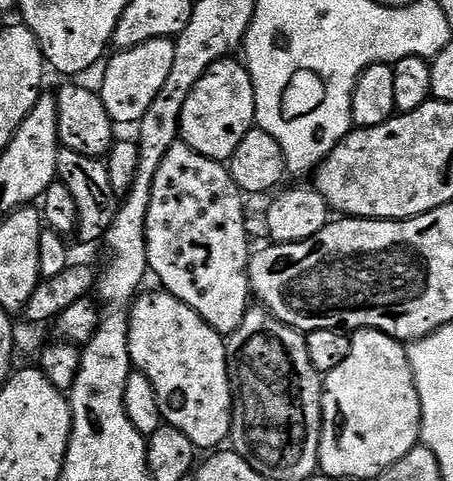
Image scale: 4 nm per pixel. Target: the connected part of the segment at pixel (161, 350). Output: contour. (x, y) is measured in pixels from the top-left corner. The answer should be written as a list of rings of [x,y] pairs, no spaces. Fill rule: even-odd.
[[[155,288],[141,292],[131,304],[130,362],[151,383],[163,422],[188,437],[195,448],[215,450],[235,426],[236,391],[232,379],[230,383],[227,340],[186,302],[165,288]]]

